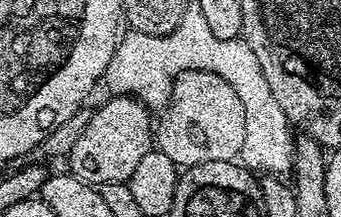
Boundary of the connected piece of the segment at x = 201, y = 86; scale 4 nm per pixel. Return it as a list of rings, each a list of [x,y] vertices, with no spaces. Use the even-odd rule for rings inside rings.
[[[184,71],[174,79],[169,104],[160,112],[161,123],[155,127],[155,143],[171,161],[175,161],[178,168],[194,167],[207,161],[233,161],[238,158],[243,149],[245,136],[245,110],[243,101],[239,101],[239,93],[223,77],[210,71]]]

